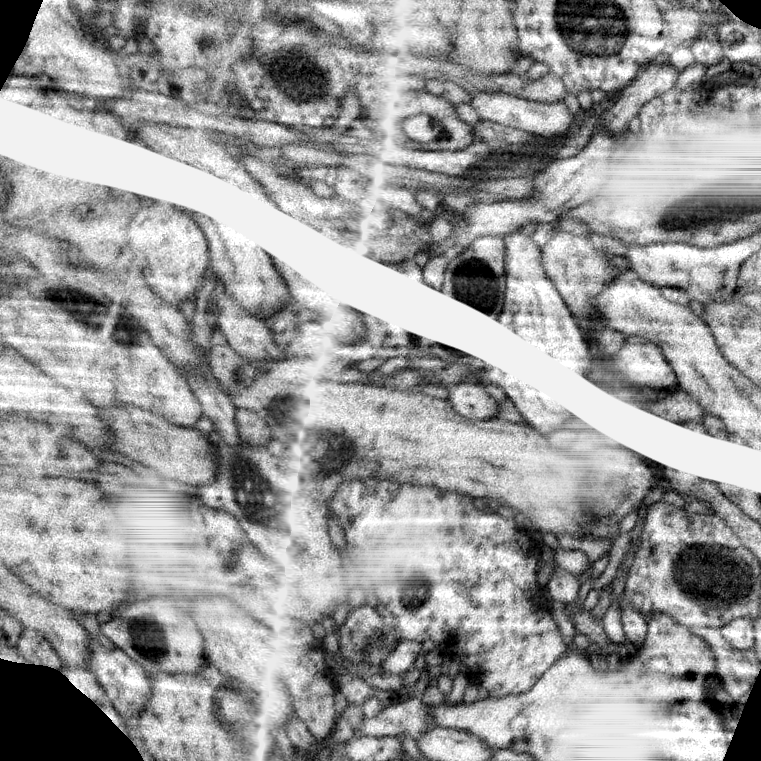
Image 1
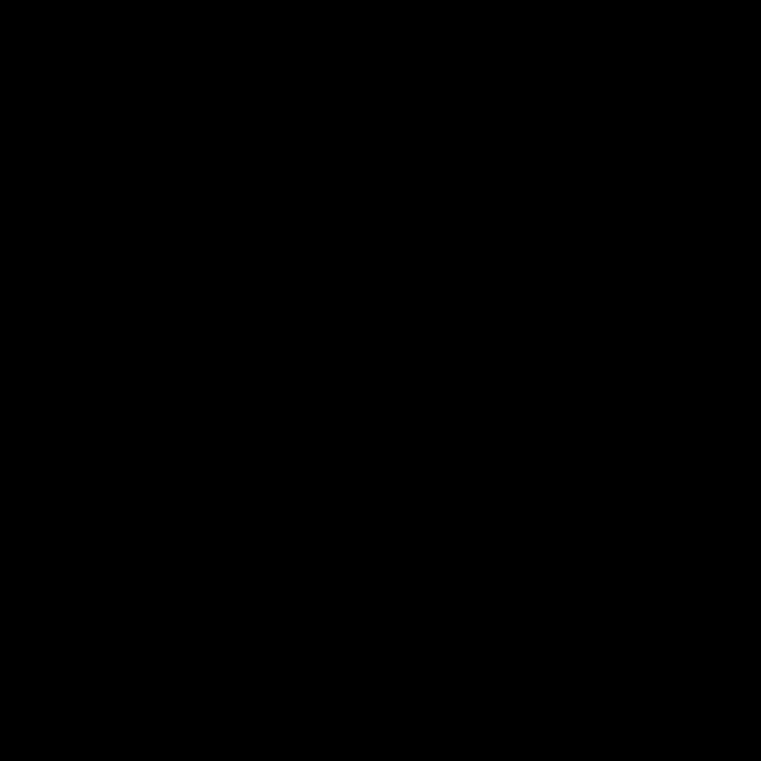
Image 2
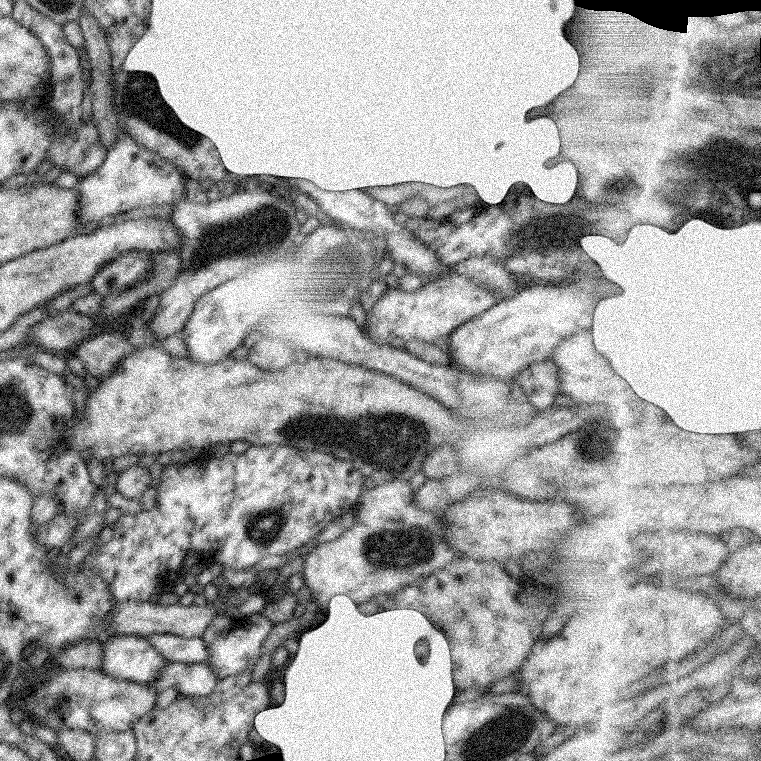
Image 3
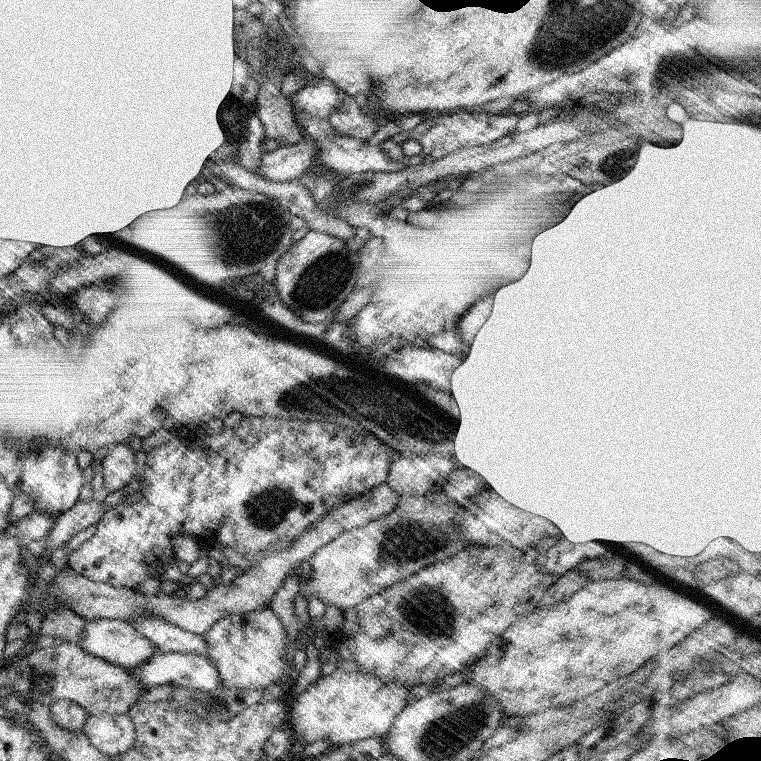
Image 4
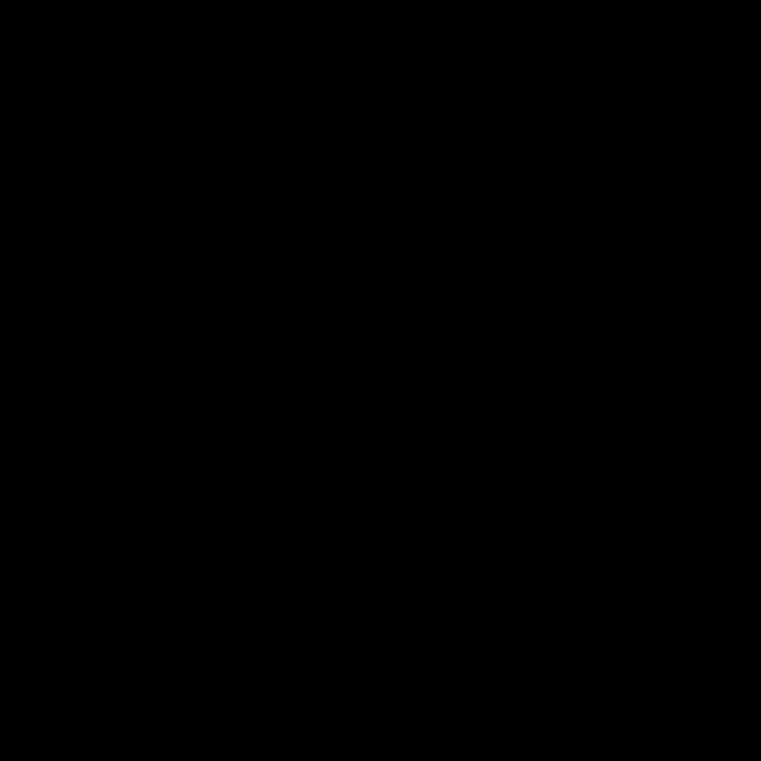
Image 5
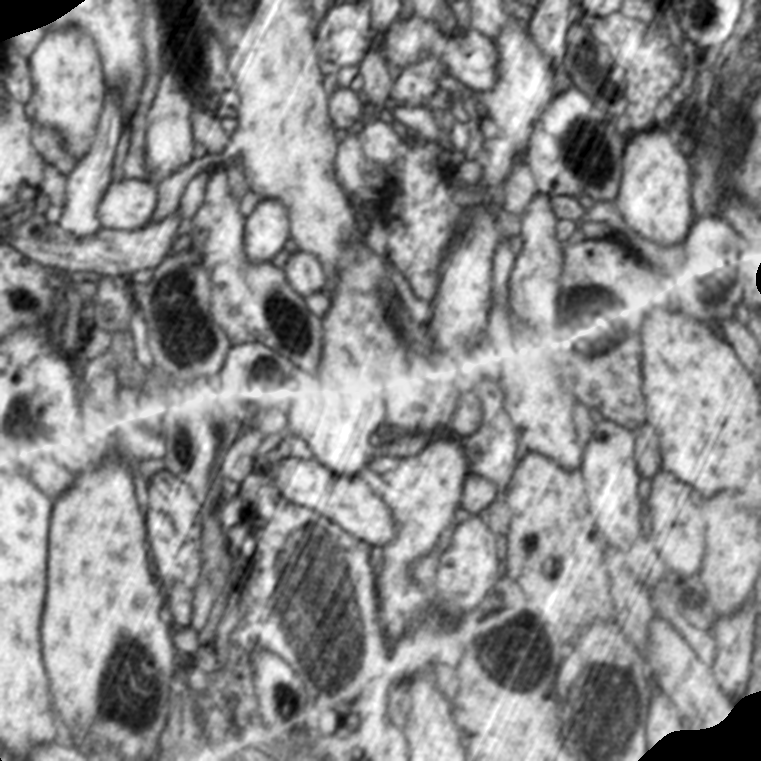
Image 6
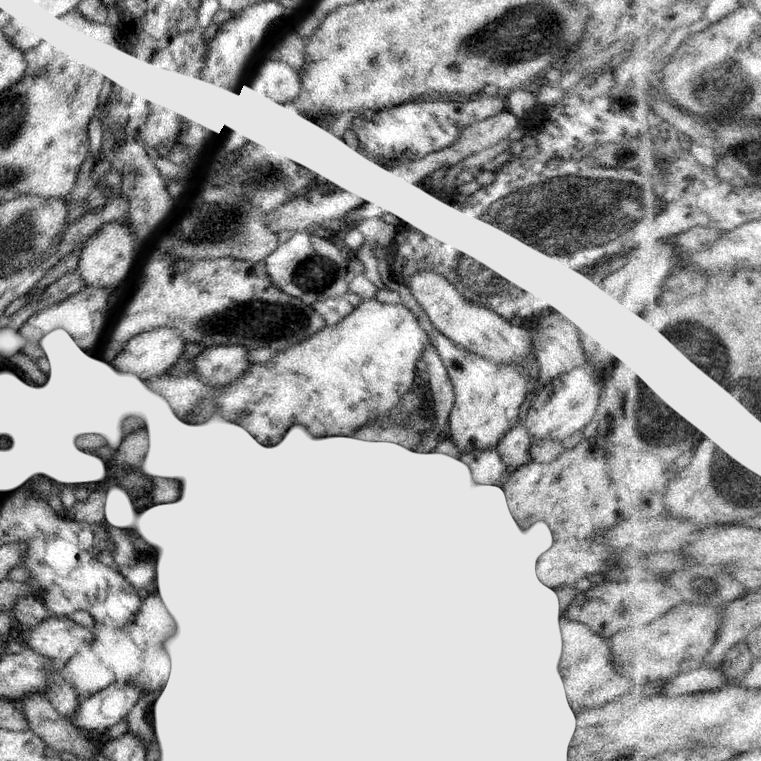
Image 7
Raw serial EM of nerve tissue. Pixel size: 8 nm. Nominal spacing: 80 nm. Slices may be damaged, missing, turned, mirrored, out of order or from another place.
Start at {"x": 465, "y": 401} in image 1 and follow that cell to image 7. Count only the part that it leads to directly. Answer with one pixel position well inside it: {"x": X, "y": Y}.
{"x": 221, "y": 364}

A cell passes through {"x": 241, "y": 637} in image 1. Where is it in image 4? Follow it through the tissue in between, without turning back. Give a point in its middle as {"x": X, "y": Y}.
{"x": 340, "y": 708}

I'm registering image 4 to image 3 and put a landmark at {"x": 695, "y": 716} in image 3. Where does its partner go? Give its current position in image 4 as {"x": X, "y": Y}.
{"x": 685, "y": 707}

